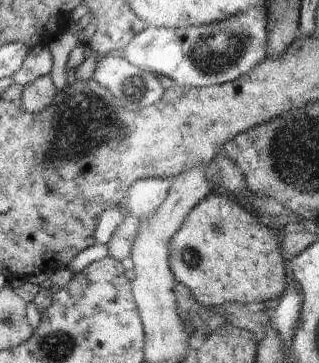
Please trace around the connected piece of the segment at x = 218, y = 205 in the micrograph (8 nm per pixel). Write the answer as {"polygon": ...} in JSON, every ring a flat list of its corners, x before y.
{"polygon":[[214,191,201,200,187,214,181,229,171,238,169,263,178,283,186,285,200,305,224,305,231,301,275,301,287,289,286,257,281,250,278,235,259,221,257,213,249,213,238,201,223,191]]}

